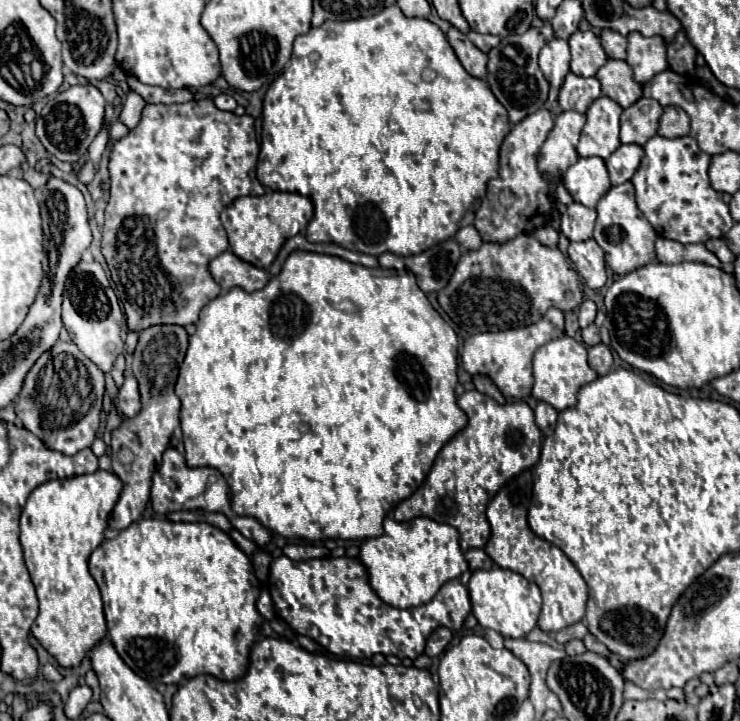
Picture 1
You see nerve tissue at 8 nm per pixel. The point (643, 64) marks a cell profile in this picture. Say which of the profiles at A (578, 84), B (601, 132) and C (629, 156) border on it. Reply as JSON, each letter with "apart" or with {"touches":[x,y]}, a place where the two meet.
{"A":"apart","B":"apart","C":"apart"}

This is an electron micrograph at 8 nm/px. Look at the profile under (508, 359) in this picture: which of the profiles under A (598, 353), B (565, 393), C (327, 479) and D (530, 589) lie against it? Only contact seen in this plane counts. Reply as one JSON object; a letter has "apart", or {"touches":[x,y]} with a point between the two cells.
{"A":"apart","B":{"touches":[532,358]},"C":{"touches":[459,354]},"D":"apart"}

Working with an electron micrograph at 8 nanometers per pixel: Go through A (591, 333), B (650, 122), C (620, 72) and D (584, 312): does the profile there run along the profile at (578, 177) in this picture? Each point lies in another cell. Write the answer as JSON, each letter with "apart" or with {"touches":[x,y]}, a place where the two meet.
{"A":"apart","B":"apart","C":"apart","D":"apart"}

